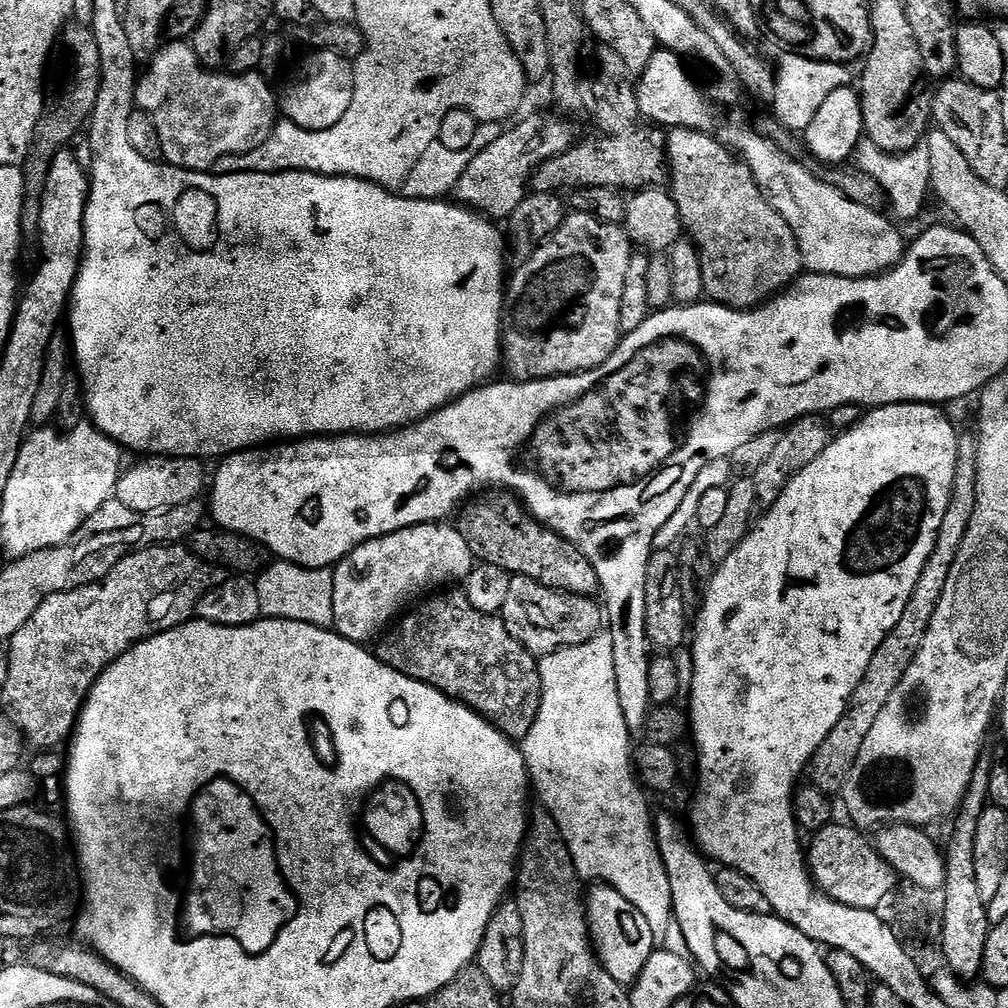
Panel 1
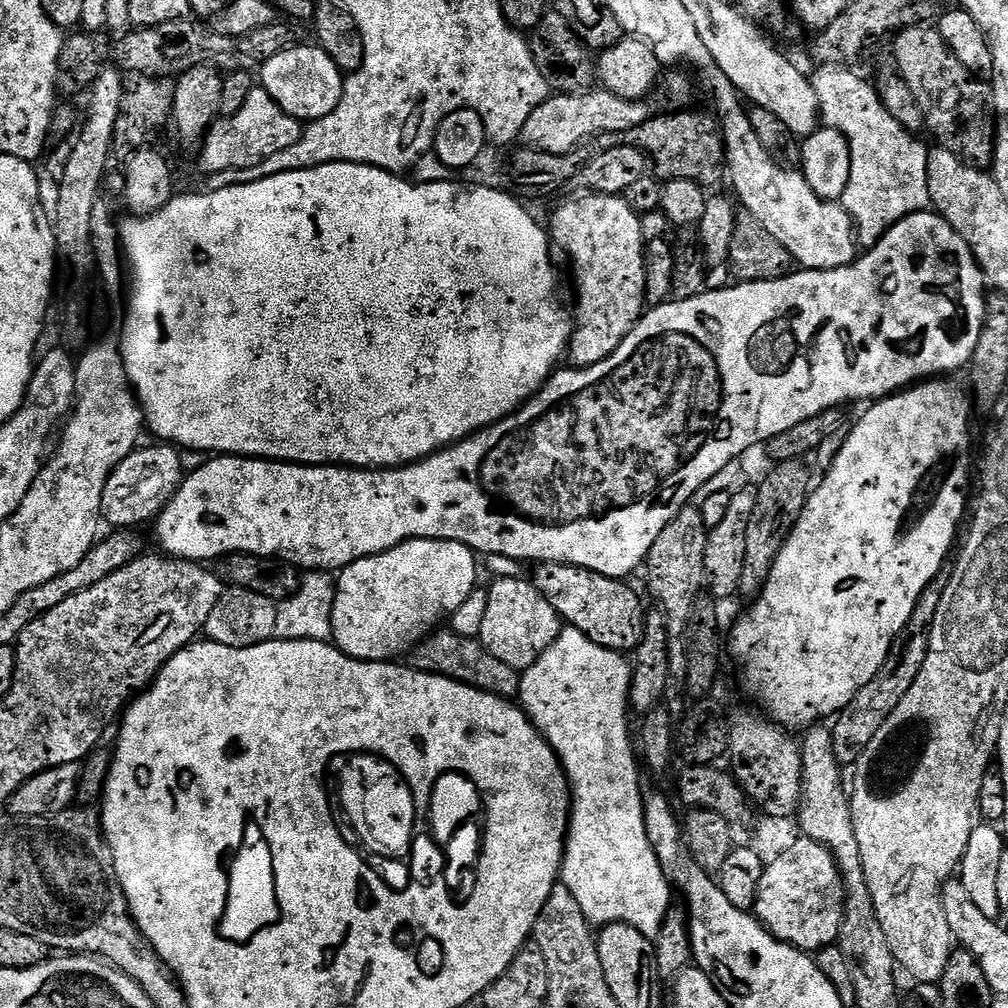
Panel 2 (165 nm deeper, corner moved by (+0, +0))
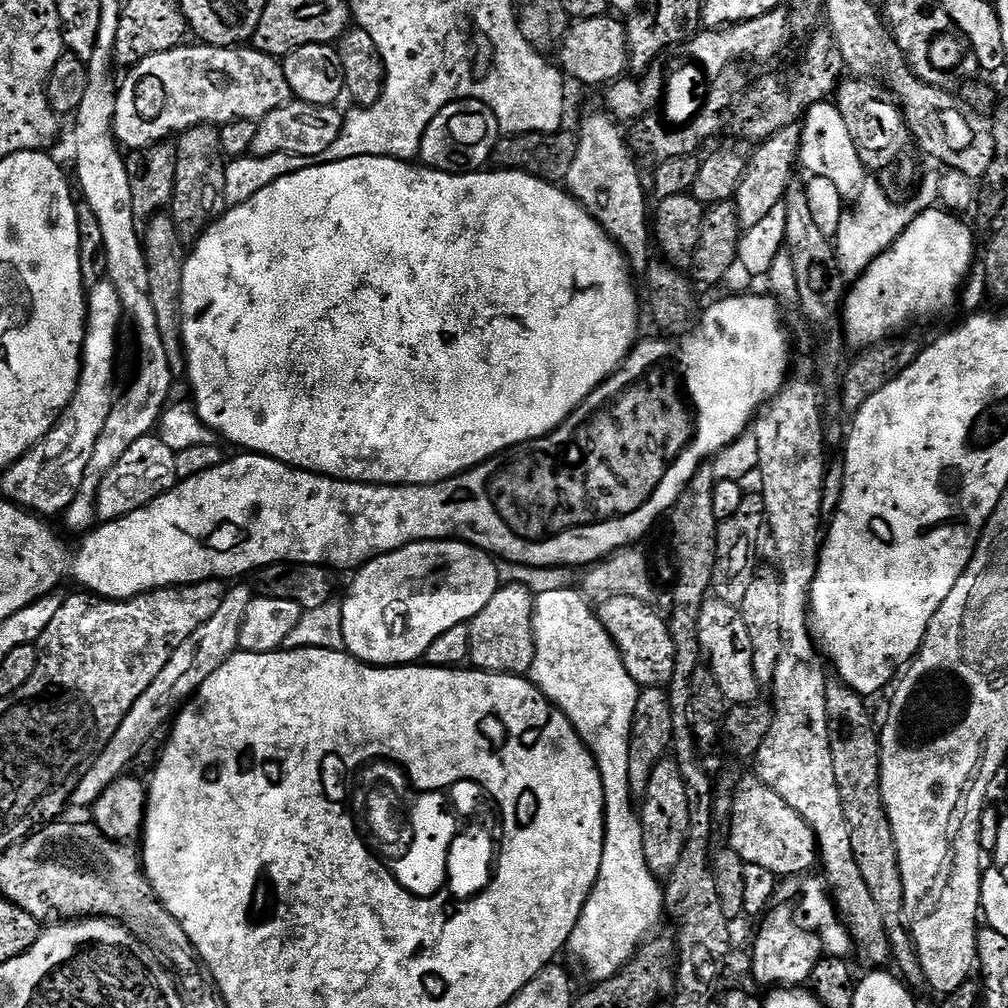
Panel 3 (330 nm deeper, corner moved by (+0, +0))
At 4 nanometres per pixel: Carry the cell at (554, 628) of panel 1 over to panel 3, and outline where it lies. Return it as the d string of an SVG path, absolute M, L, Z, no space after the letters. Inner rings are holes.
M505 584L496 589L494 598L486 602L482 614L475 616L468 624L470 650L467 663L473 669L523 677L531 673L534 662L533 599L533 594L522 585Z

